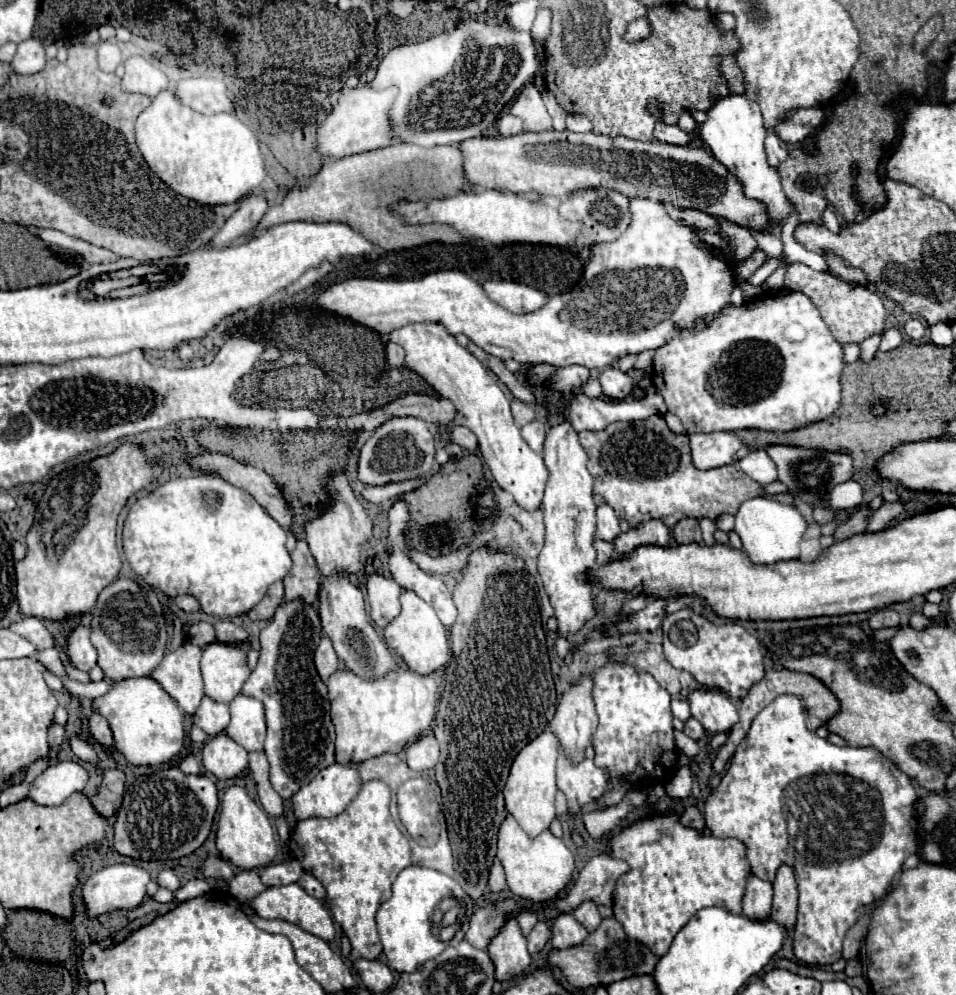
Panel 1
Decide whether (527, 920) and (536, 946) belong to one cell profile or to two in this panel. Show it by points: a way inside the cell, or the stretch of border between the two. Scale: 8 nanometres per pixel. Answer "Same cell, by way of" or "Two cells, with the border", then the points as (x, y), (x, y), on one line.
Two cells, with the border (527, 937), (528, 934), (532, 931), (532, 928), (534, 928), (534, 926), (536, 926), (536, 924), (540, 920)

